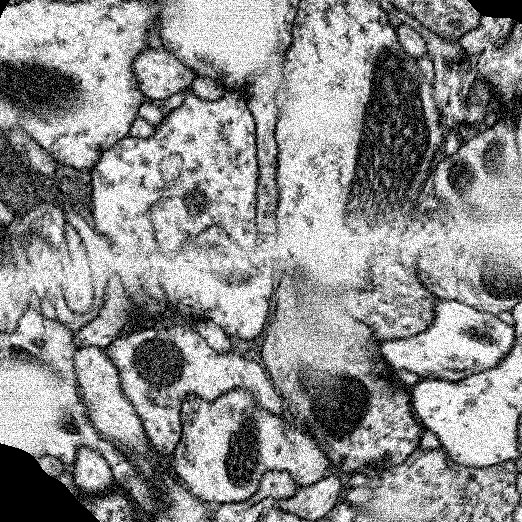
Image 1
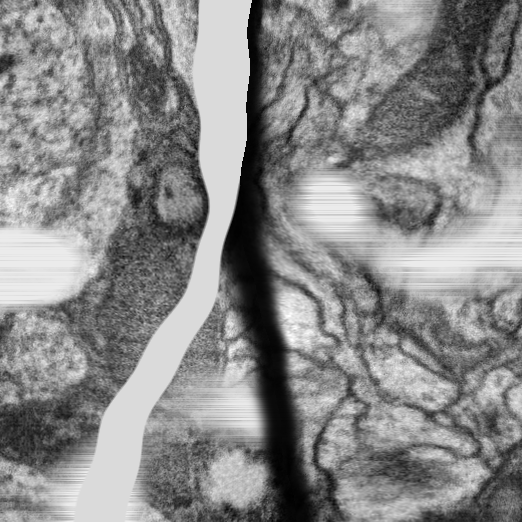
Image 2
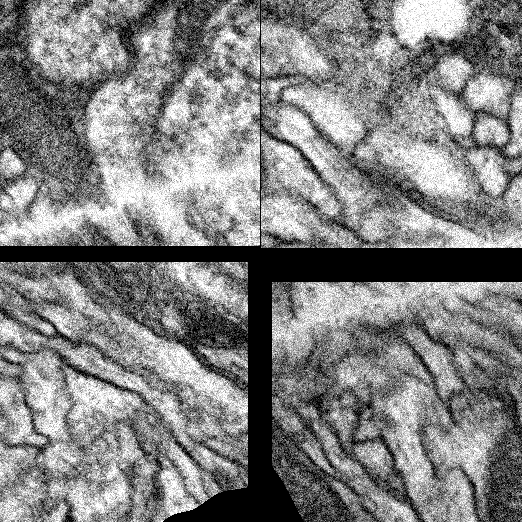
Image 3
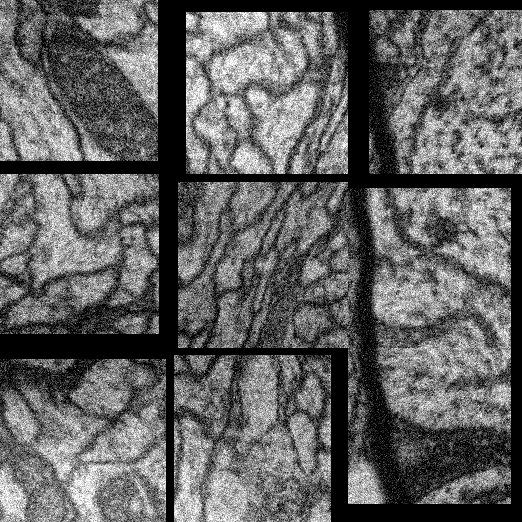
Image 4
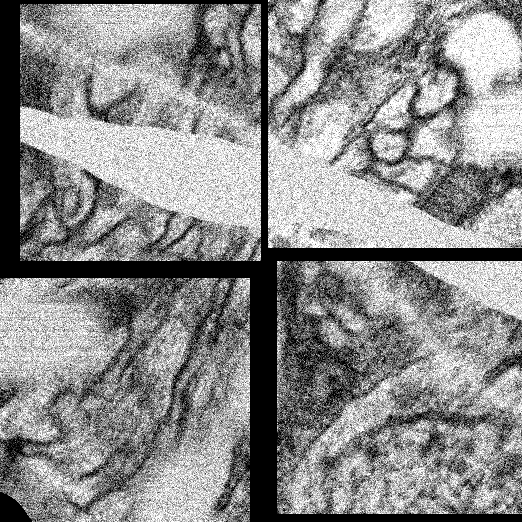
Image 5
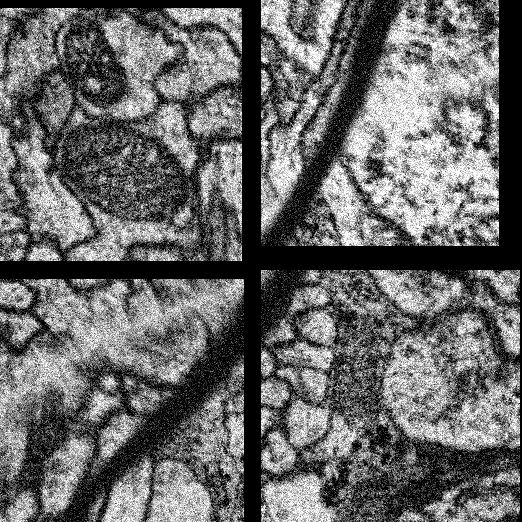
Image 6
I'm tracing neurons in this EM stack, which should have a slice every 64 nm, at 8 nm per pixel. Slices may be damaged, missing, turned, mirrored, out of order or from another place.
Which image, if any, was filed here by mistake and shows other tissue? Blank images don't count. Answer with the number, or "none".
1

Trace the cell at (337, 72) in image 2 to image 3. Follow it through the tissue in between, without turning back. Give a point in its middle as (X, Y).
(1, 398)

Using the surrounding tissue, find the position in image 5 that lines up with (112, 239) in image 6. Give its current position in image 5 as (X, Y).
(134, 255)

